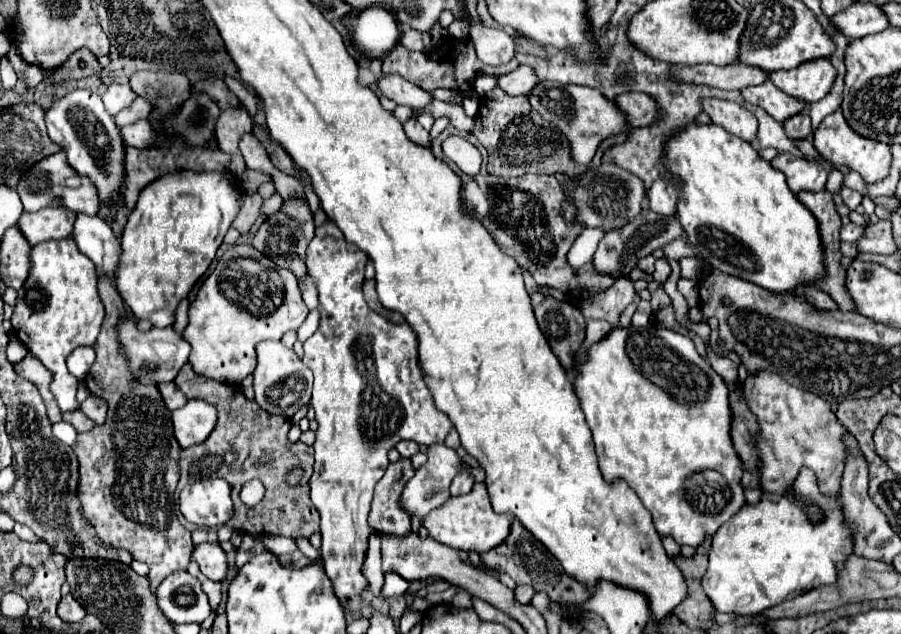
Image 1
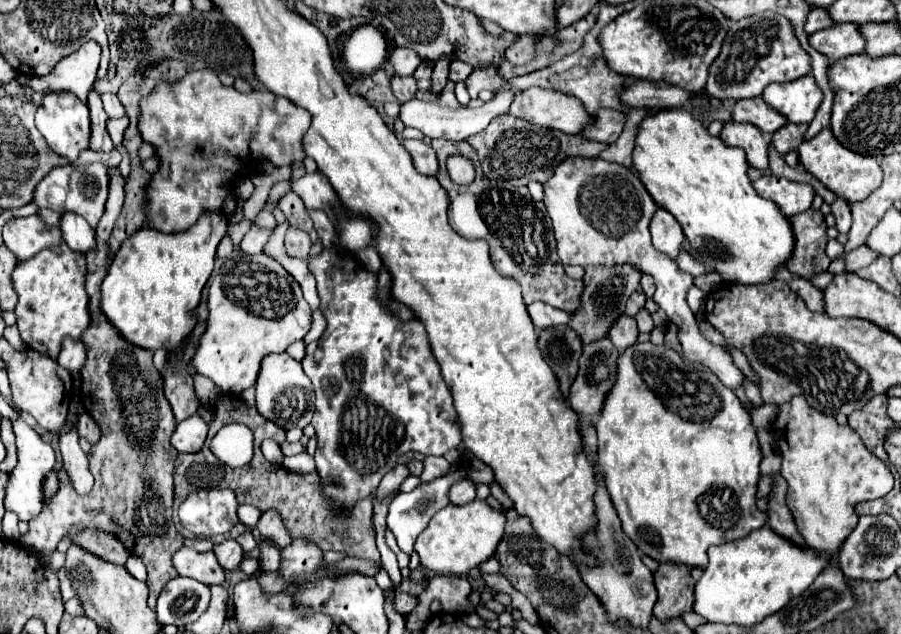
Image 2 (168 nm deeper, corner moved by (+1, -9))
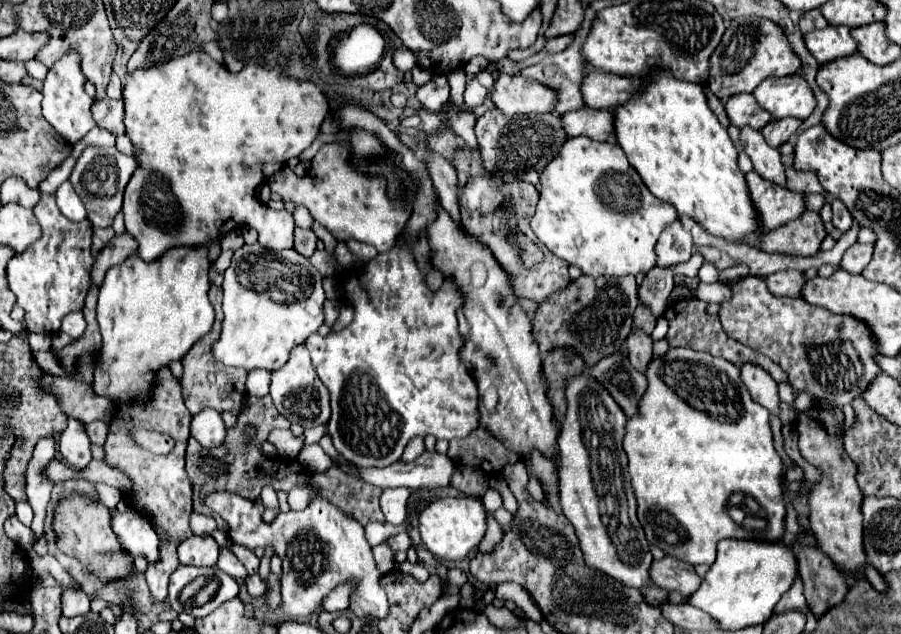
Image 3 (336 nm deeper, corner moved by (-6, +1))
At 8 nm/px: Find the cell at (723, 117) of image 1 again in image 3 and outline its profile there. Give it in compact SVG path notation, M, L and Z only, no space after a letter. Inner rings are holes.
M752 127L740 129L740 145L748 153L748 157L754 163L754 171L760 173L760 177L776 183L776 185L786 185L784 177L784 165L780 161L780 151L772 149L766 141L764 135Z

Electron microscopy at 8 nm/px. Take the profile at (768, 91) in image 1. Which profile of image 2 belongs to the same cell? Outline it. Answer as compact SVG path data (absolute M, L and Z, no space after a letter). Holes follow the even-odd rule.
M759 97L737 101L731 111L731 121L751 123L769 135L785 125L785 119L781 119L781 115L777 115L777 111L773 111L771 107L765 107L765 103Z

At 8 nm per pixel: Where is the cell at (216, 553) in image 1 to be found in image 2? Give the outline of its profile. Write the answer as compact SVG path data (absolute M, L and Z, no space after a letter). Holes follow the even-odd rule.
M181 547L173 553L173 565L179 575L197 579L205 585L221 585L225 581L225 571L217 563L213 551L197 553L191 547Z

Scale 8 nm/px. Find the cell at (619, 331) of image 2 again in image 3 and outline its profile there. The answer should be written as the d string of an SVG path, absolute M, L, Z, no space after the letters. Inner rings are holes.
M636 329L628 335L626 345L628 345L628 351L630 351L630 355L628 355L630 363L634 365L636 371L644 373L650 359L652 359L652 339L650 339L650 335L646 335L642 329Z

